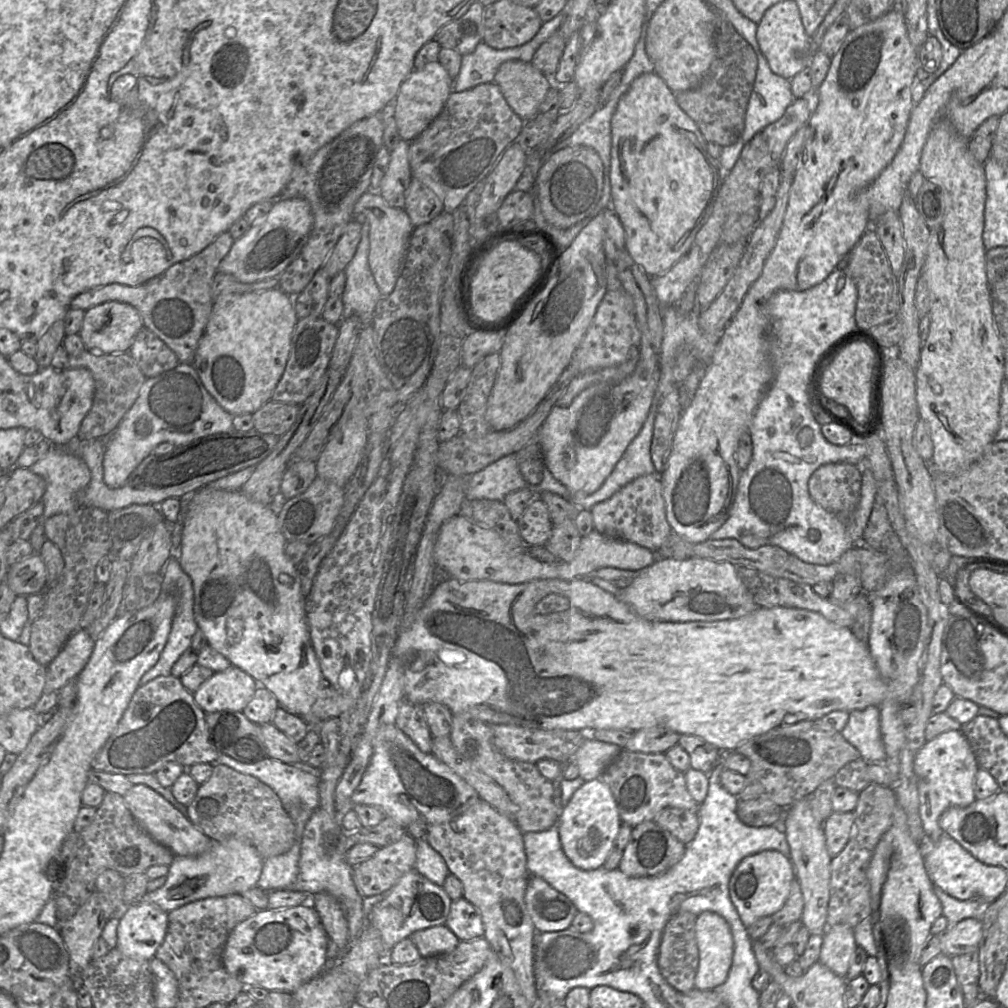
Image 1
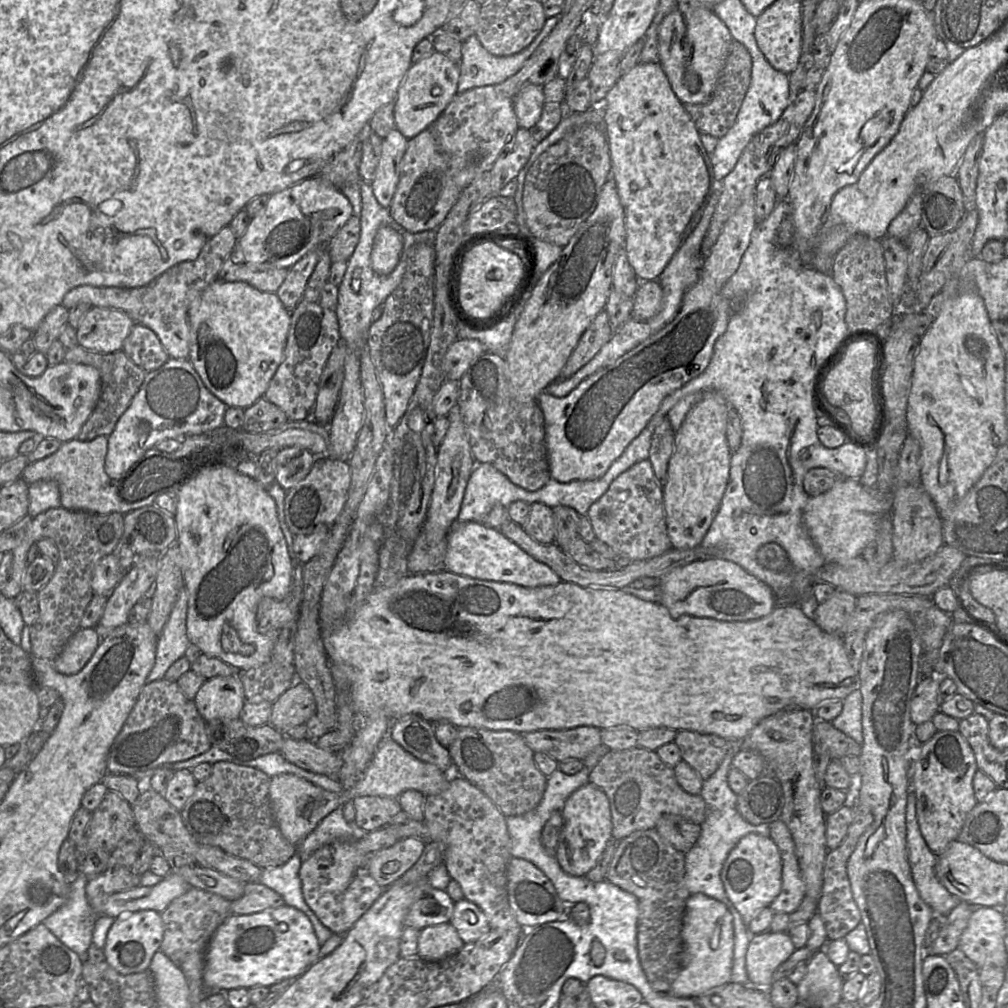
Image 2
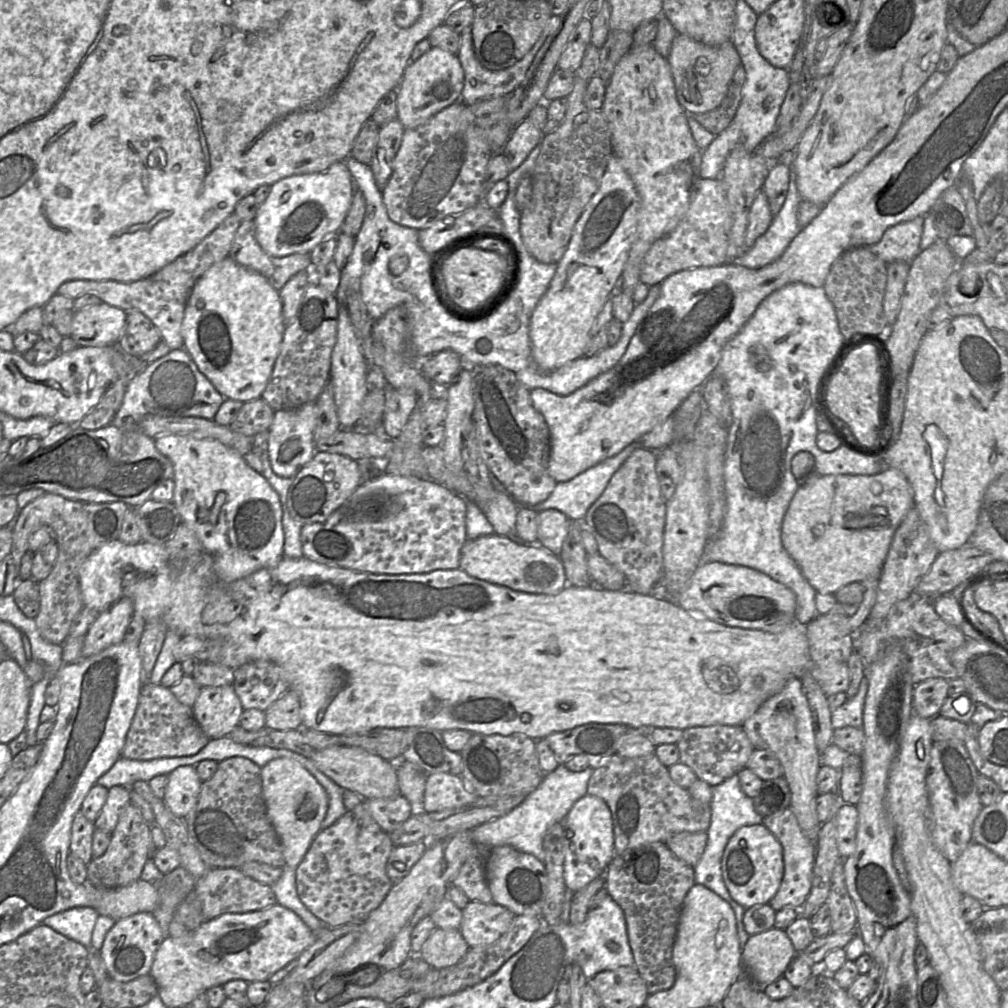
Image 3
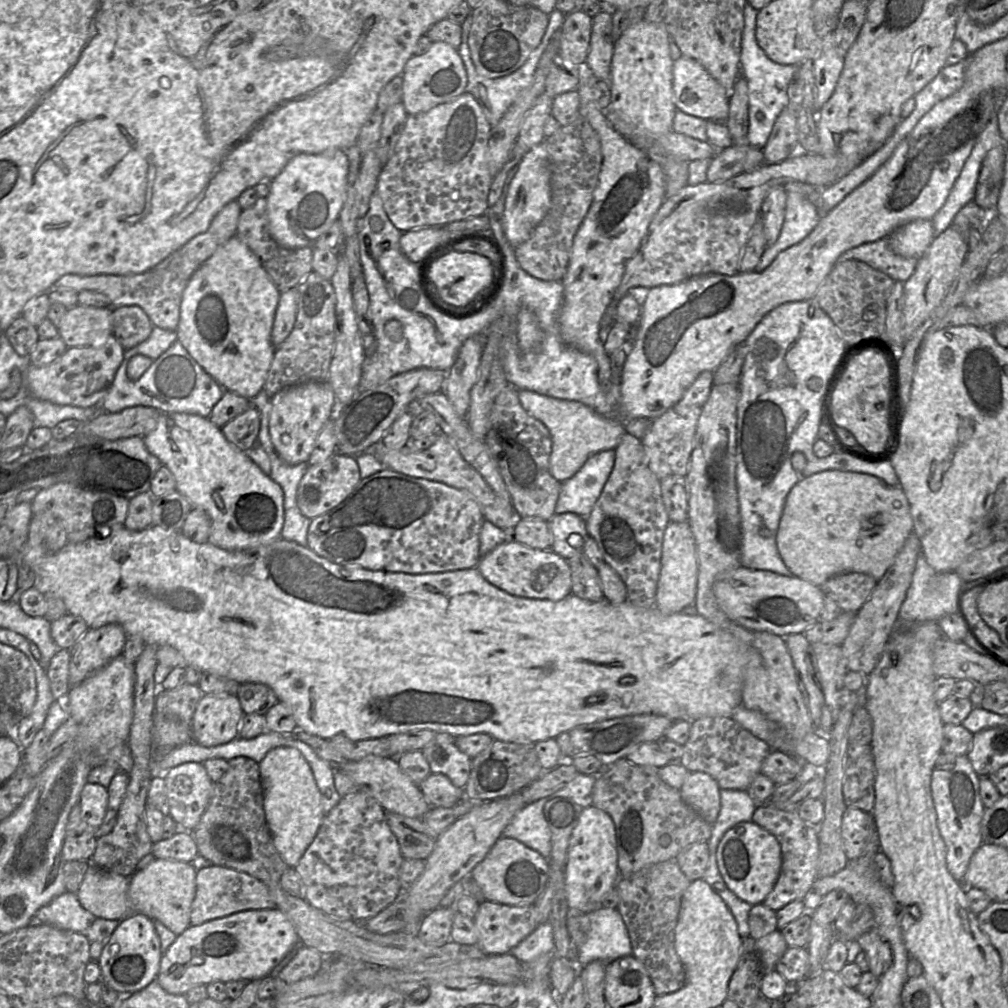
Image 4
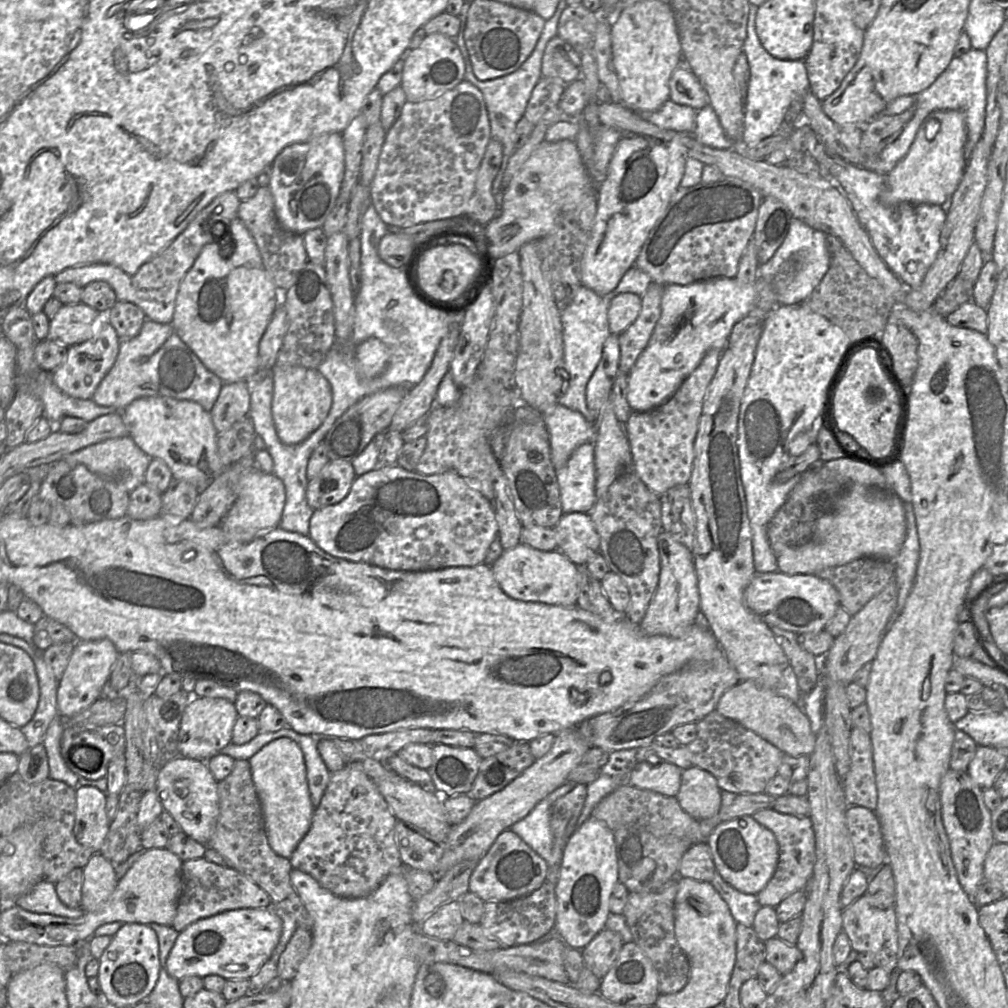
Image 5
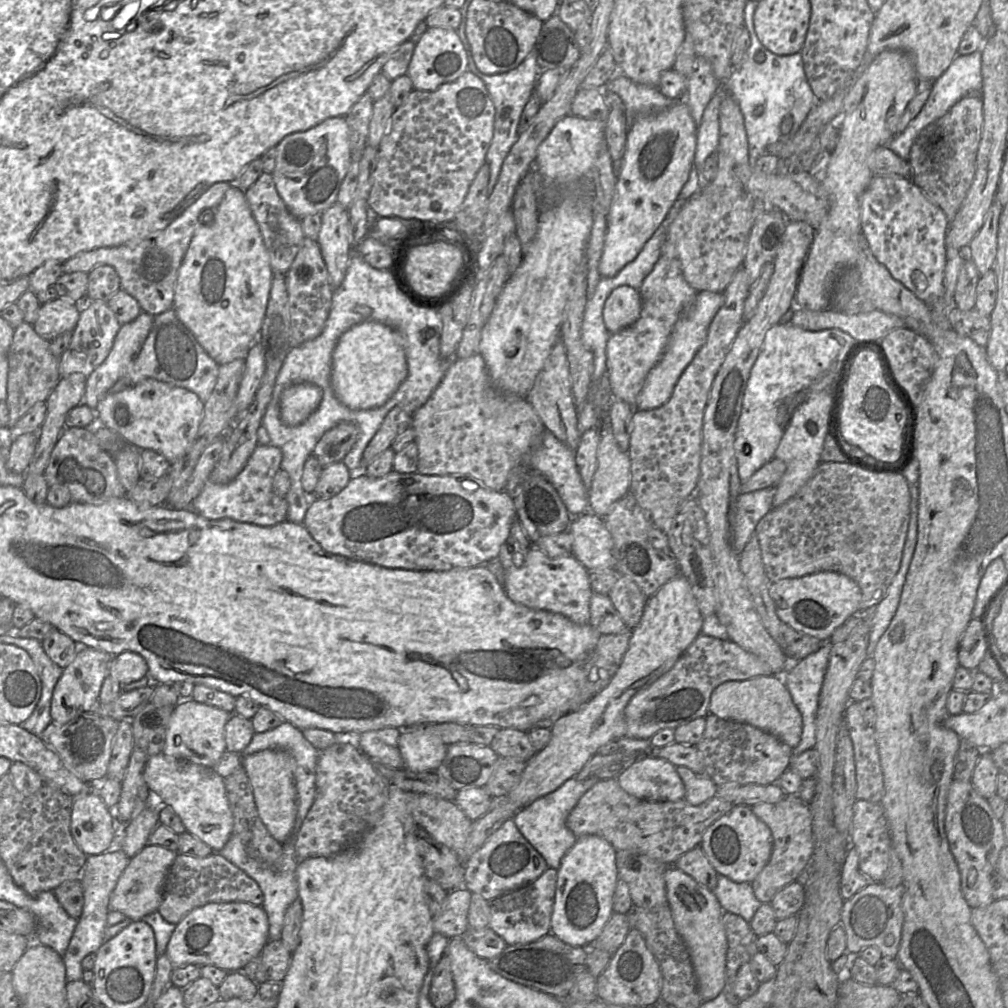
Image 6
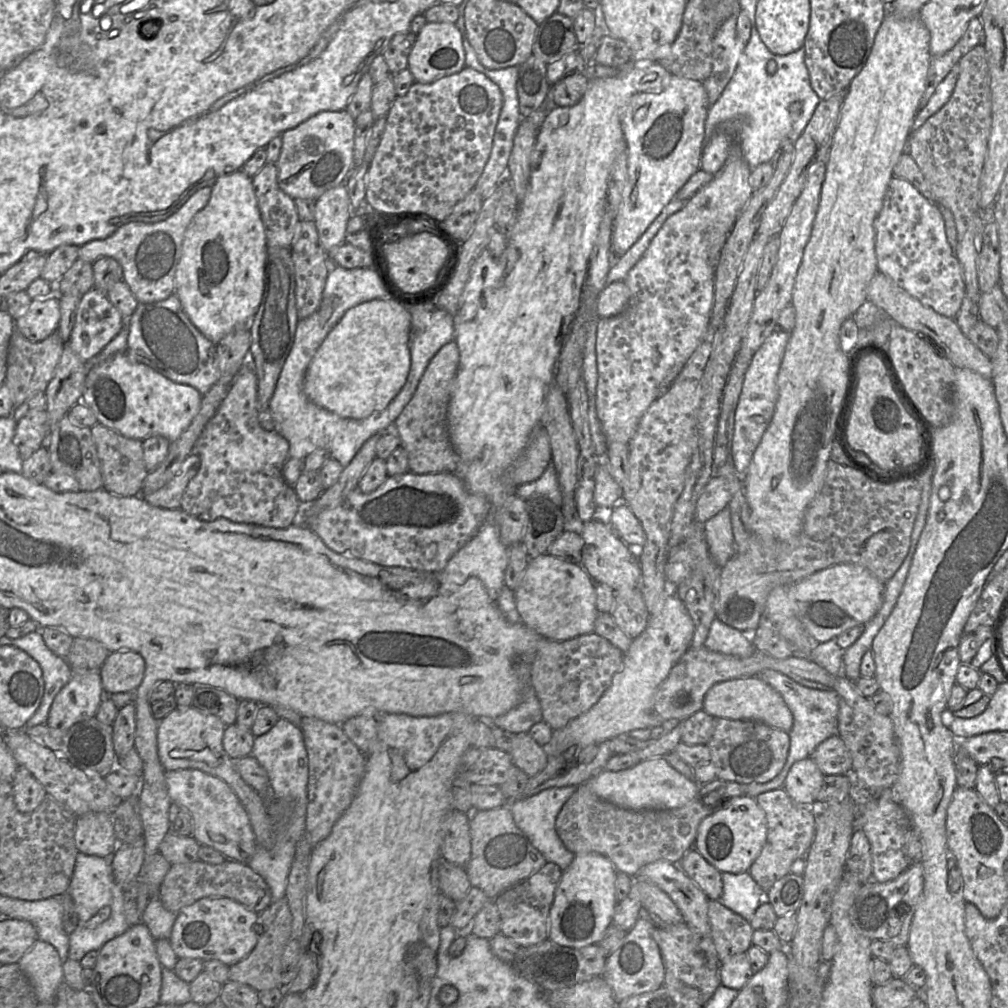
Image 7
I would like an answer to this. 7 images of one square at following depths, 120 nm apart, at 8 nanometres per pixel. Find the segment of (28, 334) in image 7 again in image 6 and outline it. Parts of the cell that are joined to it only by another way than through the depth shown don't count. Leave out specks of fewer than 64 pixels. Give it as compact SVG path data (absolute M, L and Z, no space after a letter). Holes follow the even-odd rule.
M57 297L41 304L38 318L32 326L39 336L51 342L66 331L73 331L79 316L80 310L73 301Z

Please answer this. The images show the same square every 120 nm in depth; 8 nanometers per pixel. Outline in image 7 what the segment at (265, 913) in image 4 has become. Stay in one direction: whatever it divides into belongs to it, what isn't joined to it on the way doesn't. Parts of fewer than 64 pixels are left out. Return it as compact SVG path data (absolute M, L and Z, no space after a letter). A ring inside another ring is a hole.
M228 897L201 898L176 914L169 938L171 947L178 958L217 959L231 966L245 958L256 946L262 933L258 916L258 913Z

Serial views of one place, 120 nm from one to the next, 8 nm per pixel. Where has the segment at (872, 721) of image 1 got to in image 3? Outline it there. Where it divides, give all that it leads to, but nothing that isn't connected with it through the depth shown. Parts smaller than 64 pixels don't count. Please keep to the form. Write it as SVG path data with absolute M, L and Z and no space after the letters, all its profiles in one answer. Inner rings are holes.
M864 676L857 694L849 698L841 707L832 711L832 726L834 730L848 726L863 728L864 707L868 688L868 678Z

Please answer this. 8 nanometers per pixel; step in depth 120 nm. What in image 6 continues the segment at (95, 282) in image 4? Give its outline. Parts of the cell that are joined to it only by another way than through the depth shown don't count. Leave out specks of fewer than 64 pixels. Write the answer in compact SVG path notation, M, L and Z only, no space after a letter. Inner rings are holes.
M230 182L213 184L164 230L147 239L78 253L63 263L64 273L89 273L97 266L110 265L119 275L121 289L137 300L143 312L155 316L173 308L178 270L196 230L199 215L204 209L216 208L231 185Z

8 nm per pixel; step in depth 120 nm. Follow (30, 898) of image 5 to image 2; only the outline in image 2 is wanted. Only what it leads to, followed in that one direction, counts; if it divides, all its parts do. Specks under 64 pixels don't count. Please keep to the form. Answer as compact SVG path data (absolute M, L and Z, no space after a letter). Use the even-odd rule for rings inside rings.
M79 873L77 879L71 884L67 902L42 922L81 959L92 944L94 925L99 916L88 902L87 882L87 877Z

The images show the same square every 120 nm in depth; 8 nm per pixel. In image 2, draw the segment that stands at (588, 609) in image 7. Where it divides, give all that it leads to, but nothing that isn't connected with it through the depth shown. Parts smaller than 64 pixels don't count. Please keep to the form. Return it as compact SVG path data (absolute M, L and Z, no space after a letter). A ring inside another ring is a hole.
M456 521L447 536L447 549L444 558L445 570L474 579L506 582L522 587L534 588L539 586L557 585L561 578L546 564L537 561L517 544L505 537L499 529L478 522Z

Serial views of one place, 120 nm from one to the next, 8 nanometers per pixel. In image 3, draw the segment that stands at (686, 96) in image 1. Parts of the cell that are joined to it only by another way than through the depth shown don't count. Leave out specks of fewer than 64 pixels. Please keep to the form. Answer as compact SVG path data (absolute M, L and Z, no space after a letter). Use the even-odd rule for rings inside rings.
M740 63L734 72L727 94L721 104L712 111L701 114L690 114L688 116L694 118L715 136L719 135L730 125L736 115L742 99L742 88L745 80L745 68Z

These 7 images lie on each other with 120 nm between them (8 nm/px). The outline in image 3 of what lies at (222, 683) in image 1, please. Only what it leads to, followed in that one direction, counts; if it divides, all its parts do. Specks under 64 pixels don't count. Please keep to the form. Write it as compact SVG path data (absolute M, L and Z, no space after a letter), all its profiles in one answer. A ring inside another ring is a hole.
M233 685L202 687L192 707L194 717L210 739L228 736L244 711Z

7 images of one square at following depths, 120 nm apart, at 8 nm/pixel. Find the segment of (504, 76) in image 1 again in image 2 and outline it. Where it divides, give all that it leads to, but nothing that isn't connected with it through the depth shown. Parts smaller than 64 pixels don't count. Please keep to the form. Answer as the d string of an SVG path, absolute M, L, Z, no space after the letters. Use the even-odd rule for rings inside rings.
M527 84L521 88L513 102L519 127L530 129L540 120L545 98L543 86Z

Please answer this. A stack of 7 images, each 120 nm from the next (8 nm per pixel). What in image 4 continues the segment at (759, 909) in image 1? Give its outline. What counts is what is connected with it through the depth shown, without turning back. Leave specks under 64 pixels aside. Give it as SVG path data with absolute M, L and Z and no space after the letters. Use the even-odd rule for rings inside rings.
M753 821L741 822L729 829L718 845L716 858L727 887L753 906L762 904L773 890L782 866L781 846L777 838Z

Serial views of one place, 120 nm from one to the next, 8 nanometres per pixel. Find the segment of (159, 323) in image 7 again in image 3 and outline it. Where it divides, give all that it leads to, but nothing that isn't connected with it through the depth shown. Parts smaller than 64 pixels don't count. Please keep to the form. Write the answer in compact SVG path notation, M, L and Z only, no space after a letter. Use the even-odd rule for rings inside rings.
M161 340L152 351L141 355L139 359L146 362L148 366L128 384L122 404L111 423L124 433L122 452L128 455L136 452L135 435L145 415L198 417L213 420L225 400L208 378L199 371L183 348L171 350Z

